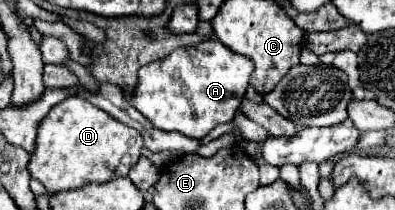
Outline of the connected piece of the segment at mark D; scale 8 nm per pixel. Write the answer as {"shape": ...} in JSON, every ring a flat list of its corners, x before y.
{"shape":[[72,96,56,104,40,122,36,152,30,158,28,172,32,178,40,180,48,192,58,194,78,190,90,182,102,184,118,176,128,176,130,168,136,166,140,158,140,150,142,142,136,130,116,122,116,118,90,102]]}

